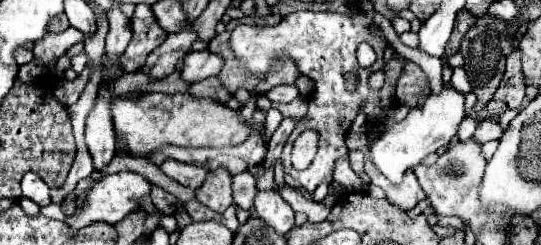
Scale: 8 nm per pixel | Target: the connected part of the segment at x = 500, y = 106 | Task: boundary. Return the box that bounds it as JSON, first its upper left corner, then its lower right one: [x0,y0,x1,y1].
[485,46,525,118]

